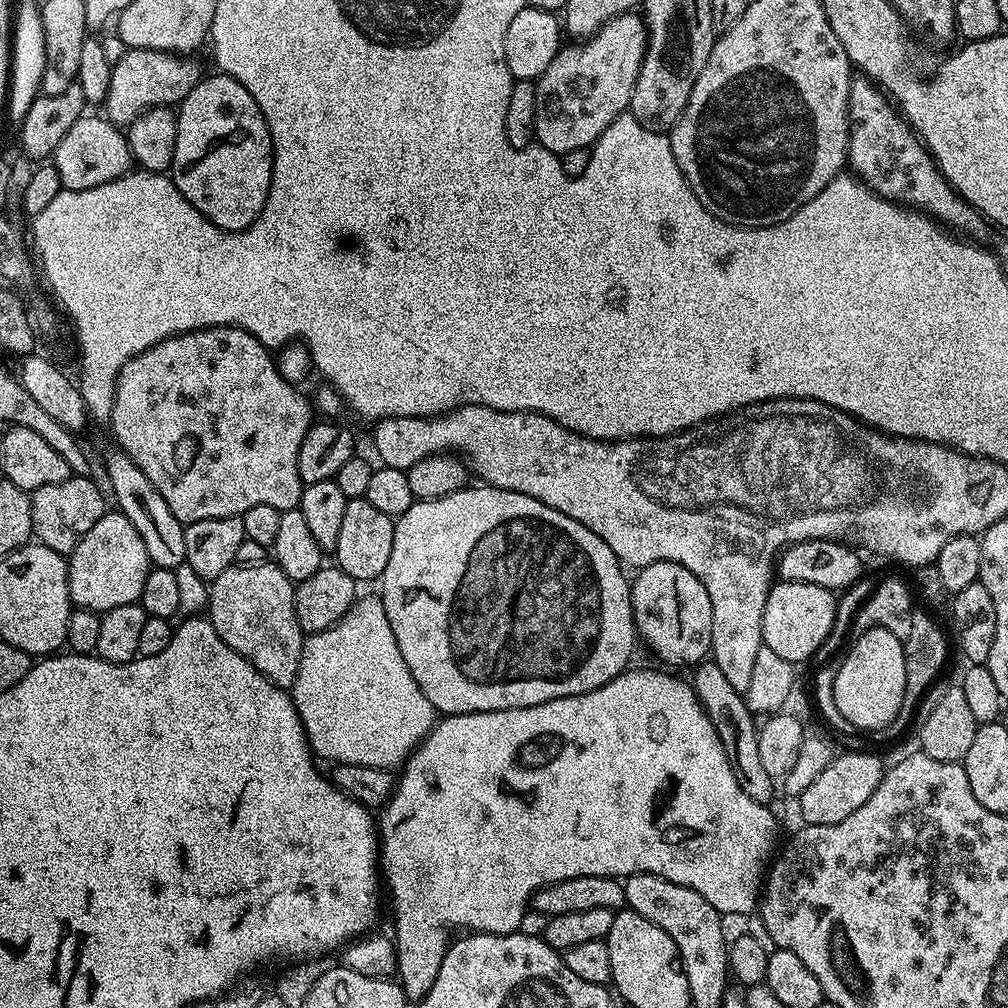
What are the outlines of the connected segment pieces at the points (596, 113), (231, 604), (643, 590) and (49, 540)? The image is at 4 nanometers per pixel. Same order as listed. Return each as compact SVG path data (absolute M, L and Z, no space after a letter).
M635 11L624 12L620 16L616 16L609 24L605 24L595 36L591 37L587 42L572 42L572 45L561 47L560 53L554 58L554 62L550 62L550 66L540 75L539 80L535 81L536 86L536 138L535 143L541 148L550 150L557 158L564 158L567 152L576 152L579 148L587 149L595 144L597 138L607 130L611 124L620 116L625 115L629 111L632 103L632 95L634 94L634 86L638 82L638 74L642 70L642 62L644 55L648 49L648 26L643 15L637 14Z
M265 562L254 566L236 564L222 570L222 574L218 574L218 578L211 581L208 589L206 616L212 621L214 630L220 635L222 642L226 642L226 646L242 654L242 658L252 663L272 684L285 690L291 689L298 674L306 633L301 630L296 617L294 581L276 563Z
M659 560L650 566L639 569L631 581L632 619L636 622L637 633L665 660L673 669L695 666L705 659L712 650L712 607L710 594L706 594L706 586L686 566L675 564L669 560Z
M86 476L68 477L66 482L53 482L51 486L38 486L30 493L32 497L32 530L35 539L50 550L61 554L70 554L74 546L102 518L106 511L104 496L95 484L95 479Z

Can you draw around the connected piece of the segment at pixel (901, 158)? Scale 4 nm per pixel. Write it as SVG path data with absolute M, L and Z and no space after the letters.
M867 78L853 79L848 109L852 133L848 139L847 163L867 188L873 188L884 200L931 216L953 233L980 238L976 236L982 235L986 229L984 217L975 212L952 188L924 143L885 93Z

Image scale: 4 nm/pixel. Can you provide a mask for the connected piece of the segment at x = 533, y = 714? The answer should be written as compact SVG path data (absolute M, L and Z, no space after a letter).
M634 668L625 670L619 676L615 676L610 682L598 686L598 690L590 690L586 694L578 694L577 696L554 698L550 702L542 702L538 706L507 708L497 712L462 712L445 715L443 719L428 731L428 737L404 761L402 771L399 773L396 782L396 788L392 791L392 797L389 798L378 816L378 868L382 873L382 884L386 889L387 899L388 896L392 899L392 916L396 919L396 936L394 935L396 970L399 983L402 985L405 997L409 1001L415 1002L424 999L424 995L430 990L430 986L434 986L434 978L438 978L438 970L442 966L442 958L450 946L448 931L451 928L464 928L460 930L467 930L472 934L489 932L495 936L506 936L508 933L519 929L524 912L530 908L529 901L533 899L540 889L547 888L552 884L561 883L566 879L582 878L584 875L627 878L636 876L639 872L645 872L646 874L654 874L655 876L666 878L678 886L693 888L695 892L702 894L702 898L706 898L706 902L710 902L710 906L714 906L714 910L718 910L722 914L728 915L729 912L732 916L744 918L757 911L758 901L762 896L762 885L766 880L766 869L769 867L770 861L774 856L774 849L777 847L776 832L778 833L778 825L775 818L771 816L769 805L754 802L754 798L750 798L750 794L746 794L746 790L742 790L742 786L738 786L738 778L726 758L726 750L722 746L722 742L706 714L706 710L700 705L700 700L697 698L694 689L692 689L691 683L687 679L679 680L678 677L671 676L671 674L676 675L671 671L668 671L669 673L655 672L652 668Z

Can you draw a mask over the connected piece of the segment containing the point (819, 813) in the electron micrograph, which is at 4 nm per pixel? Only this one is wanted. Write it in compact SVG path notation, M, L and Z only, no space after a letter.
M852 752L842 756L837 755L830 766L799 797L806 824L836 825L842 822L843 818L858 810L858 807L874 794L883 773L884 765L882 766L881 760L872 754Z

